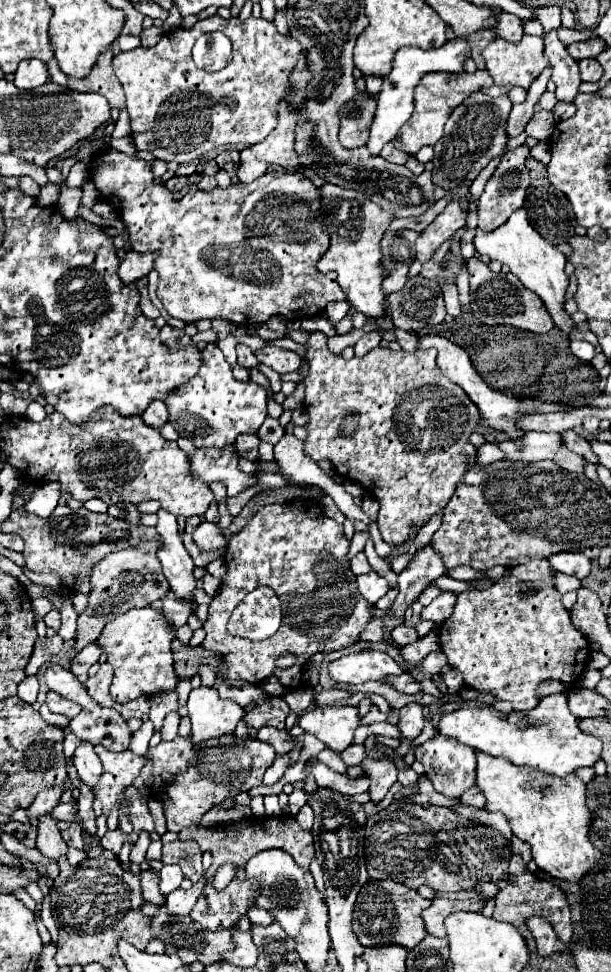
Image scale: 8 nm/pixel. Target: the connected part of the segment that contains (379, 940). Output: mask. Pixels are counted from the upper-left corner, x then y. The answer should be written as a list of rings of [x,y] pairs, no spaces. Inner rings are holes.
[[[370,879],[358,893],[354,911],[352,911],[352,931],[358,941],[366,947],[372,945],[402,945],[414,949],[424,937],[424,923],[420,913],[430,905],[428,899],[422,899],[418,891],[400,885],[396,881],[374,881]]]

